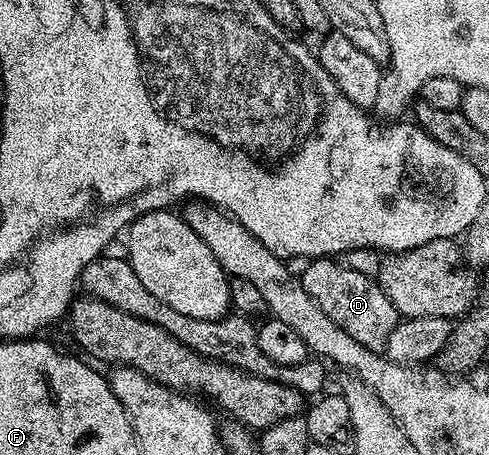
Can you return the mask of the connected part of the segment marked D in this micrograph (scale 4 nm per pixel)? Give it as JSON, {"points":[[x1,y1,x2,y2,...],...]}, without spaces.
{"points":[[317,258,306,263,301,277,301,285,307,290,307,295,319,305,321,312,333,320,357,344,379,352,384,349,389,332,401,321,397,308,385,296,374,277,351,270,346,264,337,263,331,258]]}

